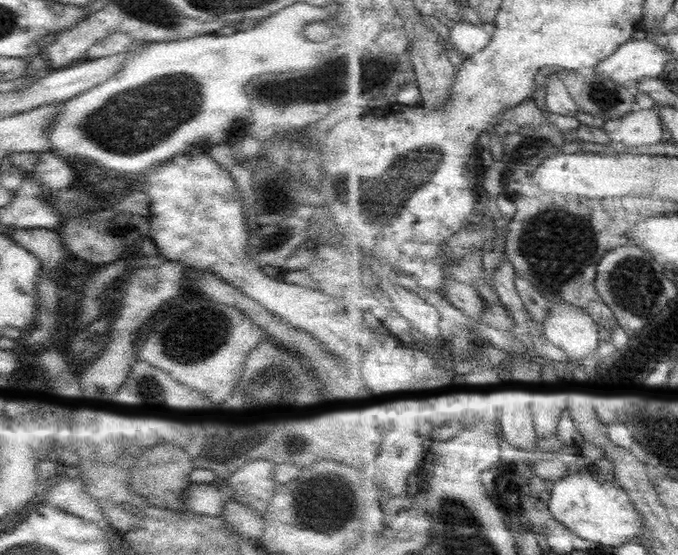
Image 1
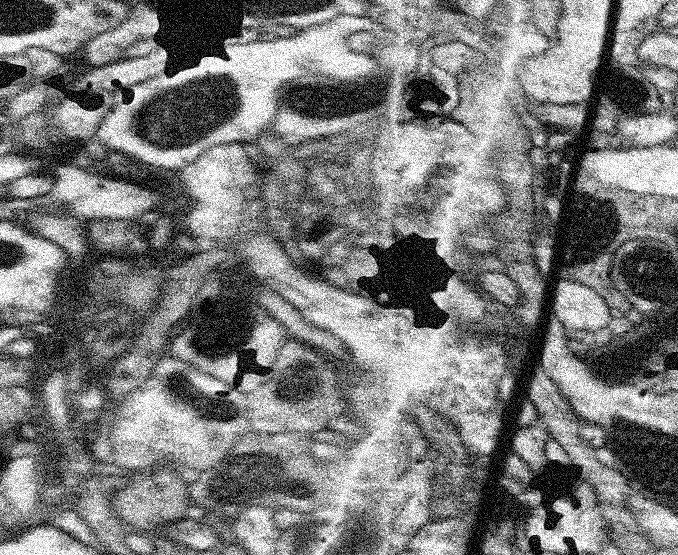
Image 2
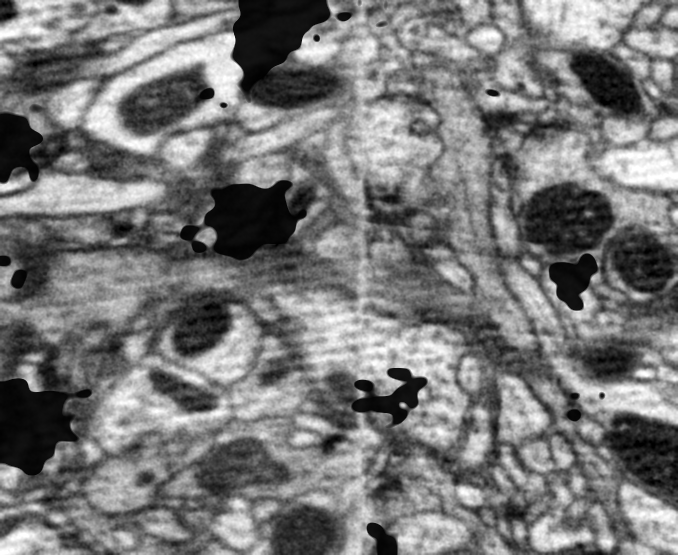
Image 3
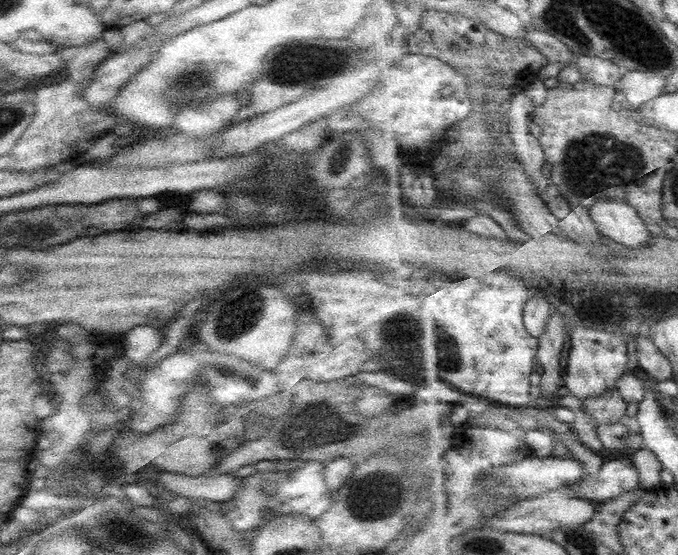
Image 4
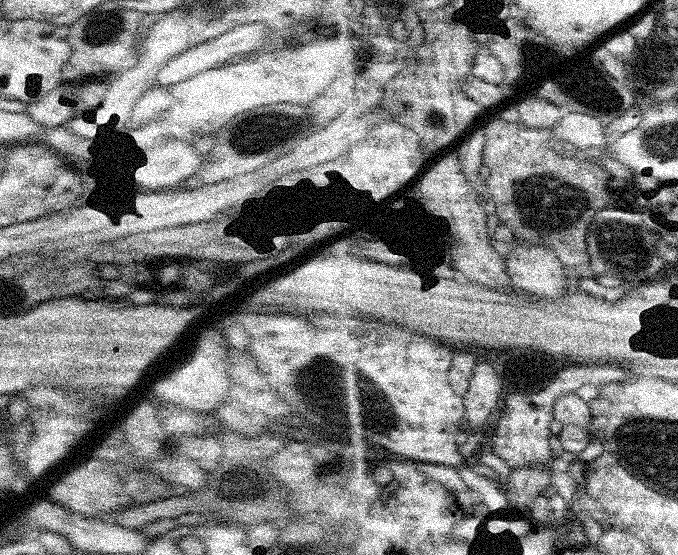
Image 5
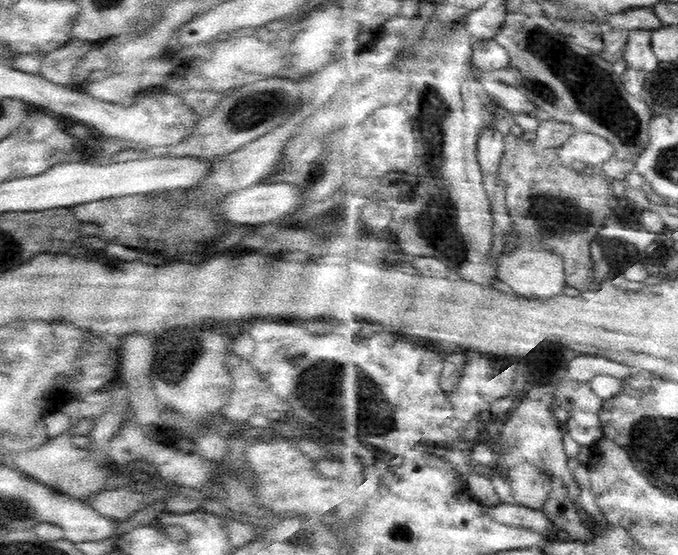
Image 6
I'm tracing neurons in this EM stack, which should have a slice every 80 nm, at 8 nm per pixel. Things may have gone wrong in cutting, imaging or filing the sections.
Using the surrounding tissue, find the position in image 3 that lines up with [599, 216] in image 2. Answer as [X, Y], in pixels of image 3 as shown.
[590, 212]

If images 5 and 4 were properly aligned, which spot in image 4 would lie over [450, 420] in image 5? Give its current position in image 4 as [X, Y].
[523, 361]

